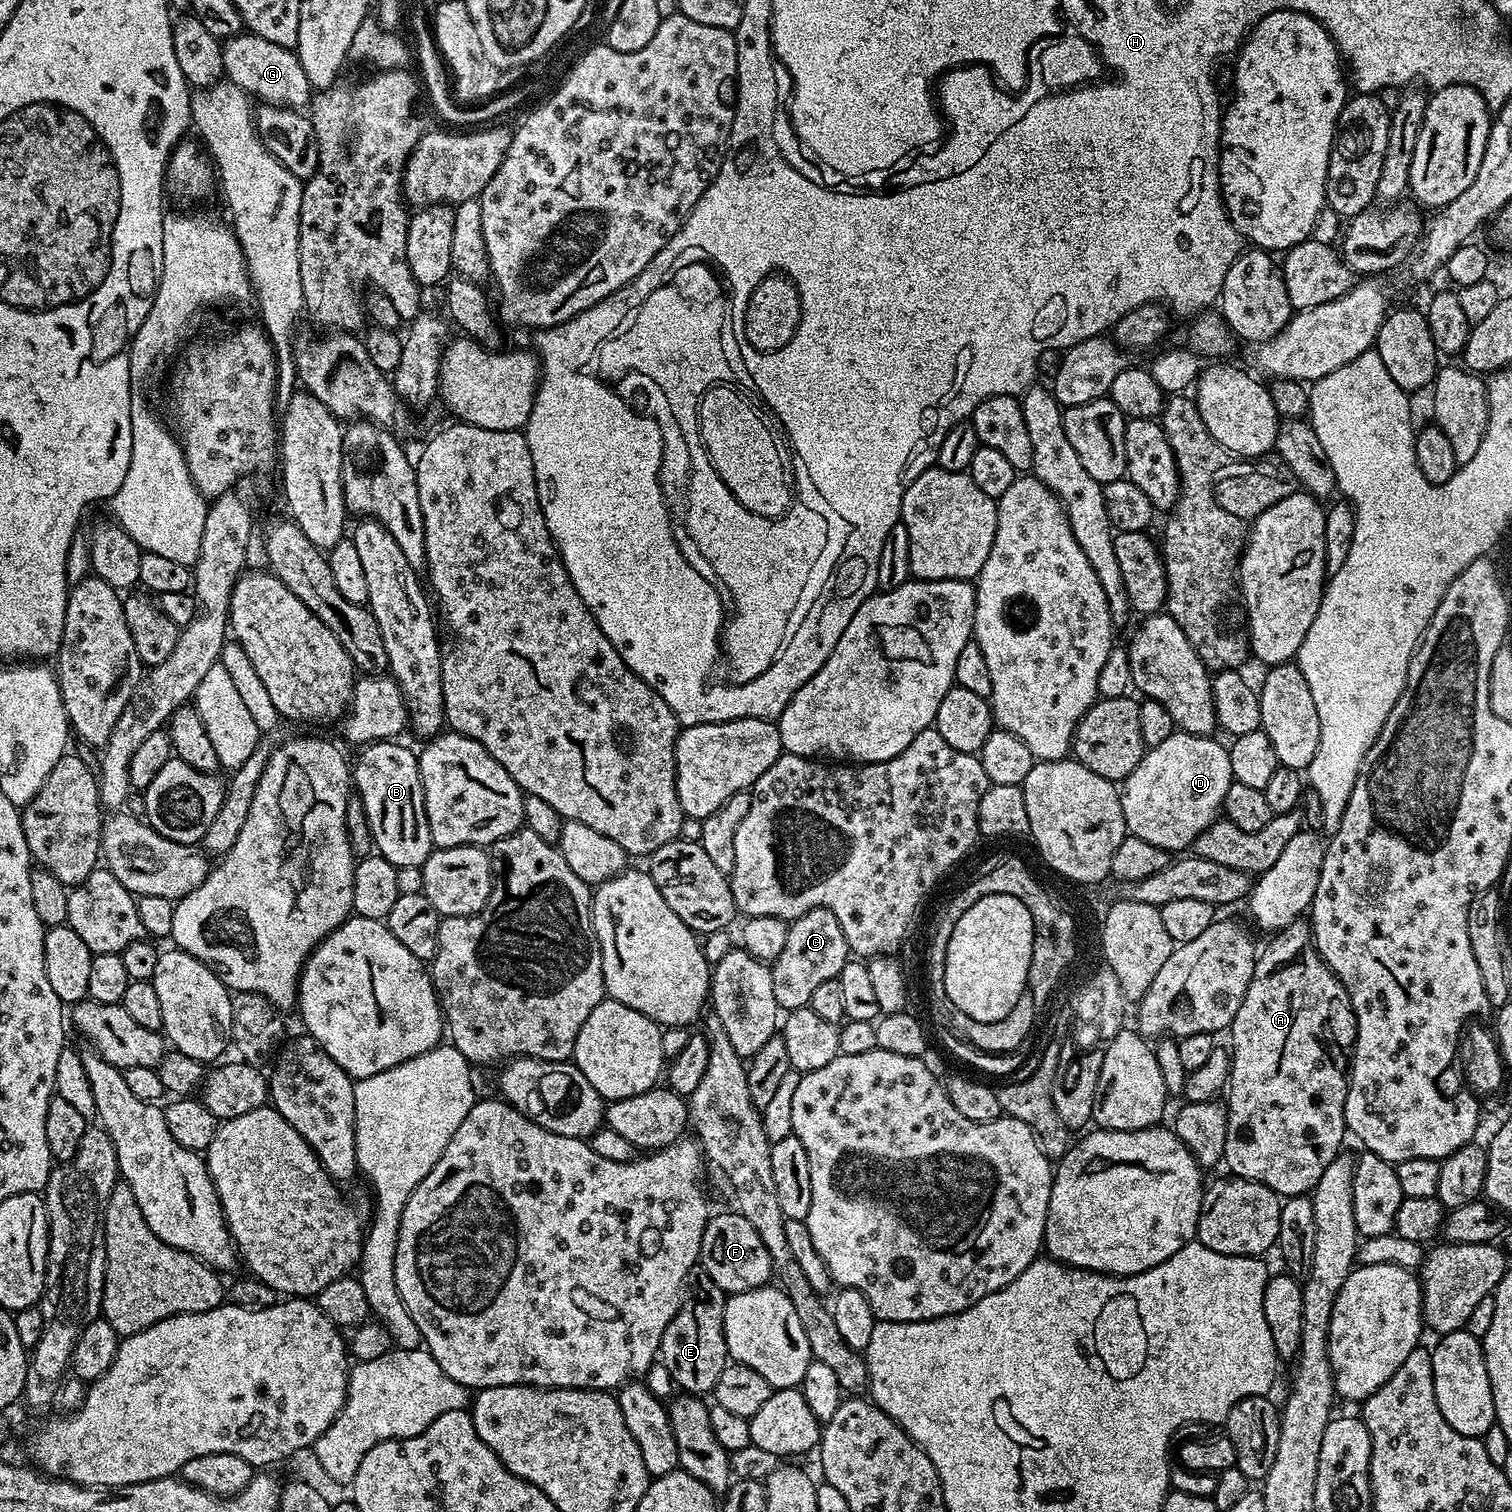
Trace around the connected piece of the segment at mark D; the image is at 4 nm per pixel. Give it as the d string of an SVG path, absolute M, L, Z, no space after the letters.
M1173 731L1166 742L1158 742L1158 746L1148 748L1137 768L1122 781L1120 801L1128 832L1142 838L1142 842L1150 842L1150 846L1163 848L1169 854L1183 853L1195 845L1196 837L1202 835L1211 824L1217 823L1233 782L1230 754L1225 745L1220 745L1212 736Z

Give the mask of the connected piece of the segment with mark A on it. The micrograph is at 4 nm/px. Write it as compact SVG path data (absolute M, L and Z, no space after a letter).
M1303 919L1296 920L1290 926L1281 928L1271 937L1272 940L1256 957L1254 974L1250 986L1246 990L1246 998L1242 998L1242 1006L1238 1006L1238 1014L1230 1025L1232 1032L1232 1044L1230 1043L1230 1055L1232 1058L1232 1075L1226 1089L1226 1107L1228 1109L1228 1125L1226 1126L1226 1150L1223 1163L1233 1177L1241 1180L1257 1180L1267 1188L1272 1189L1277 1196L1287 1198L1290 1196L1303 1196L1311 1193L1316 1187L1318 1178L1322 1178L1322 1170L1330 1166L1330 1162L1341 1155L1340 1143L1346 1137L1346 1125L1344 1122L1344 1103L1350 1083L1349 1073L1346 1071L1346 1057L1350 1050L1356 1047L1356 1012L1352 1008L1352 1000L1348 997L1348 991L1344 989L1344 983L1328 969L1328 964L1320 957L1320 951L1316 948L1316 941L1312 938L1311 927Z

